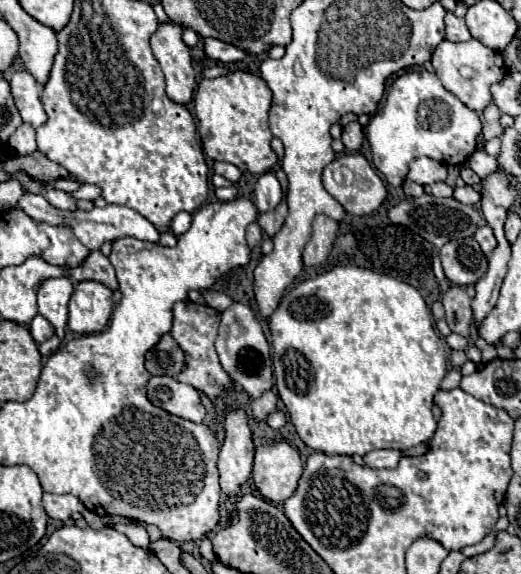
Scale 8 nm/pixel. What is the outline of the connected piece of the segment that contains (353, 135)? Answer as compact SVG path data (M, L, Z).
M352 121L344 127L342 131L342 141L346 145L346 149L350 151L358 151L362 147L362 141L364 141L364 131L362 131L362 125L358 121Z

